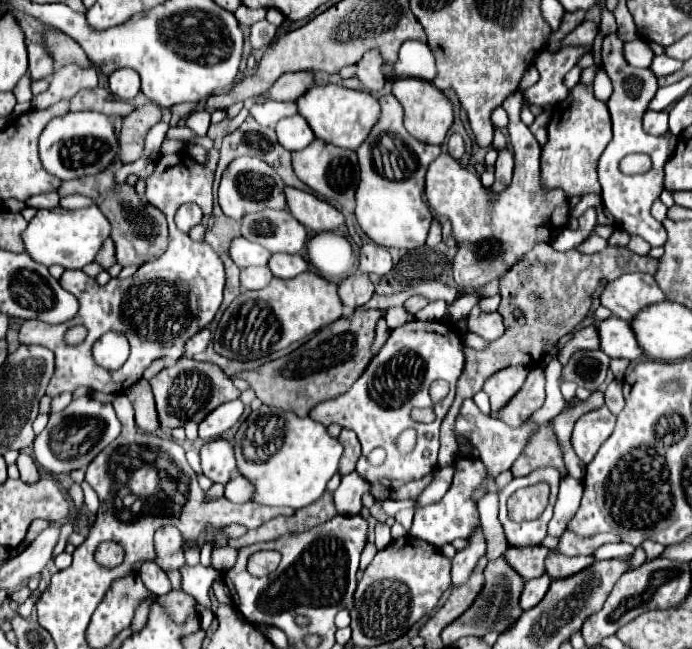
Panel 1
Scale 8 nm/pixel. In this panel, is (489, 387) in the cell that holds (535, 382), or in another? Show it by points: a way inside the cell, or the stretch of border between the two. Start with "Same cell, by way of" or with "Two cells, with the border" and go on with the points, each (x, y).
Two cells, with the border (507, 405), (524, 387), (529, 369)

